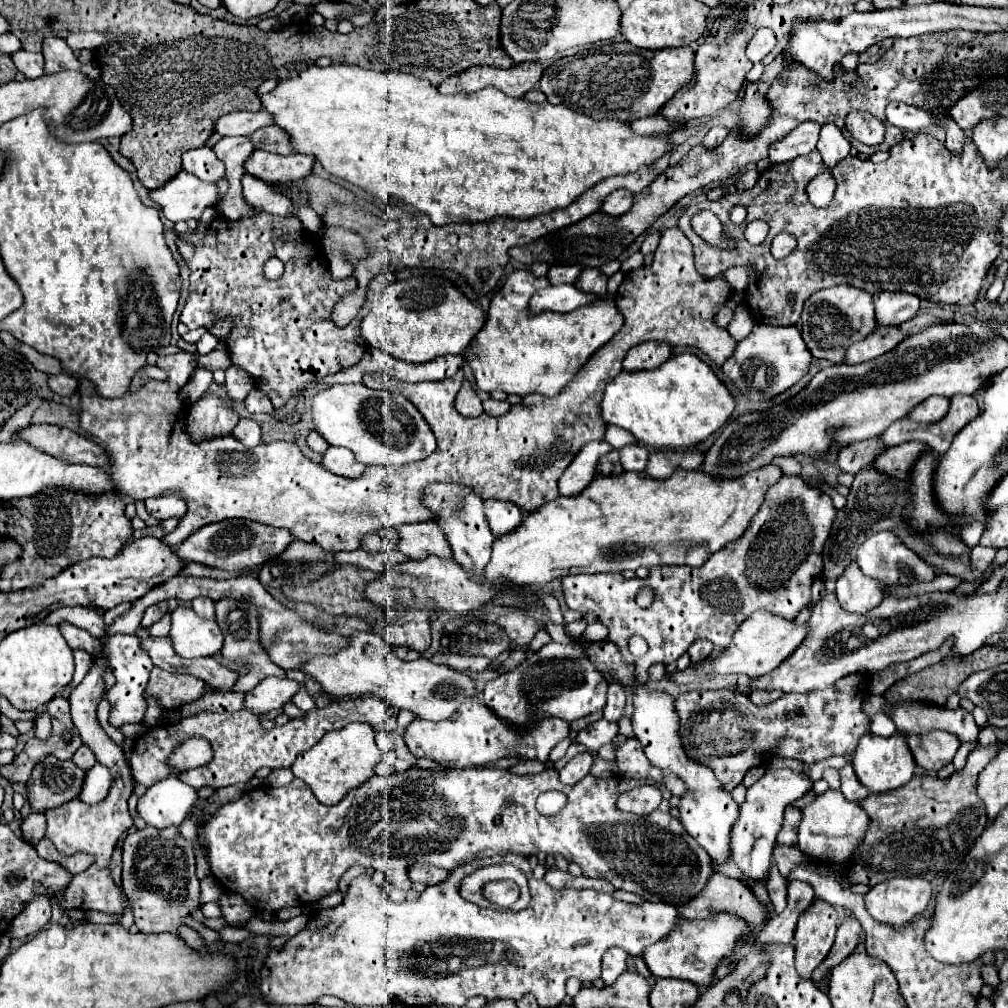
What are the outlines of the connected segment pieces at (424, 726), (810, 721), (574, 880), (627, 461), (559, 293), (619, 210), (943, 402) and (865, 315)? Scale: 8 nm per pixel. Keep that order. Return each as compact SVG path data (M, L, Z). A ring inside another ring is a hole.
M476 697L472 701L466 701L448 721L424 721L414 719L406 731L404 741L406 747L414 757L428 757L436 763L446 763L448 767L486 767L490 763L496 763L504 757L518 755L520 759L536 759L540 763L546 763L550 759L550 751L556 743L568 737L568 723L560 721L558 717L544 717L532 725L534 733L528 733L528 737L520 737L516 729L508 729L496 713L488 713L484 709L484 703Z
M852 675L816 693L786 693L764 707L752 705L740 693L688 691L676 697L676 711L680 715L680 735L686 753L698 763L706 763L722 787L732 791L742 783L750 767L774 755L792 757L804 765L818 763L826 757L852 755L858 739L870 733L870 717L862 709L866 697L868 677Z
M558 867L549 869L545 876L545 881L553 889L560 890L563 888L575 888L575 889L596 889L596 891L604 891L604 893L614 893L614 885L606 879L590 879L581 875L574 877L568 871L562 871Z
M628 445L620 449L620 463L626 471L644 471L648 463L648 449L642 445Z
M558 285L558 287L546 287L546 289L540 289L532 295L530 303L528 303L528 311L532 315L540 315L544 311L558 311L558 313L564 313L564 311L574 311L590 301L596 301L600 297L594 297L594 295L586 295L586 293L580 293L576 287L572 285Z
M628 189L612 191L600 207L600 213L608 213L610 217L618 217L632 207L632 193Z
M928 397L928 401L922 401L920 405L916 405L916 409L912 409L908 417L918 423L940 421L948 411L948 403L950 401L946 397Z
M836 285L830 289L816 291L804 303L800 325L802 325L802 339L810 349L810 353L816 359L826 359L834 365L840 365L844 363L844 353L848 351L848 347L856 341L862 341L876 329L872 295L848 285Z

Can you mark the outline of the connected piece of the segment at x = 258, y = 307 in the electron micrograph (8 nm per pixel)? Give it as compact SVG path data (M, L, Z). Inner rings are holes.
M264 211L238 221L216 215L202 247L192 247L182 239L176 243L190 269L190 291L180 321L188 329L204 325L226 343L232 363L248 371L258 389L270 397L274 409L280 409L296 389L360 361L368 351L368 345L360 339L360 323L370 313L370 303L365 302L352 325L338 327L330 319L334 305L357 288L356 279L332 281L328 265L322 263L326 259L308 249L312 241L306 233L300 239L282 239L272 229L296 233L302 231L302 225L296 217L278 217ZM268 257L278 257L284 263L284 275L276 281L262 277L262 265Z

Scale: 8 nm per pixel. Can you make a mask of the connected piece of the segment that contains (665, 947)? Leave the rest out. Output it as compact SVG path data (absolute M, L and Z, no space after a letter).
M714 915L702 921L680 919L676 929L656 945L650 945L644 951L644 961L654 977L674 977L686 979L700 987L706 987L714 977L714 969L720 965L722 957L734 949L734 941L752 933L750 927L734 915Z

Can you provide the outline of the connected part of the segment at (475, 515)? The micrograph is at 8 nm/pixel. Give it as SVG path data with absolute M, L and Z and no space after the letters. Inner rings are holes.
M434 483L424 489L424 503L438 513L436 523L442 527L444 535L448 537L454 561L462 565L462 569L472 577L472 581L484 581L484 565L490 561L490 545L494 541L494 535L488 529L482 499L476 497L468 487ZM454 509L458 509L458 513Z

